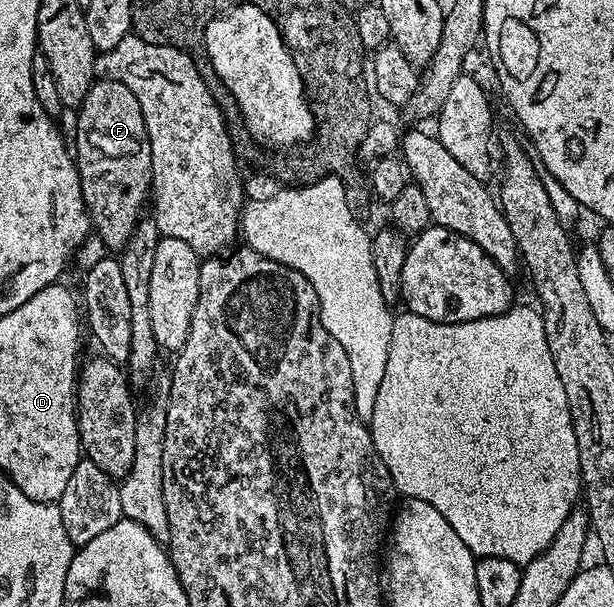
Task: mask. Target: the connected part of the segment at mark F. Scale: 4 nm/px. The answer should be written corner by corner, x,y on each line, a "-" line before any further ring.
96,79
75,115
74,158
76,172
80,178
84,208
88,211
88,222
94,235
97,235
106,246
122,249
135,231
138,220
145,214
152,189
150,141
146,131
146,121
138,105
138,97
134,97
134,93
130,93
130,89
122,85
122,81

